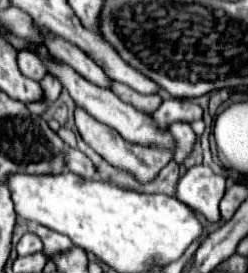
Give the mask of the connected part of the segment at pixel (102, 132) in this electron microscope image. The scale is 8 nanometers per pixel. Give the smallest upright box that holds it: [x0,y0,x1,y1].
[75,107,171,183]

